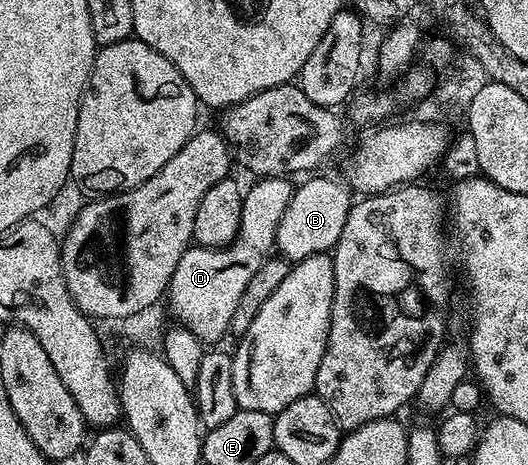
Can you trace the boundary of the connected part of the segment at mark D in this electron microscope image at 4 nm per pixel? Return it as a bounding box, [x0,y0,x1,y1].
[168,175,295,345]

